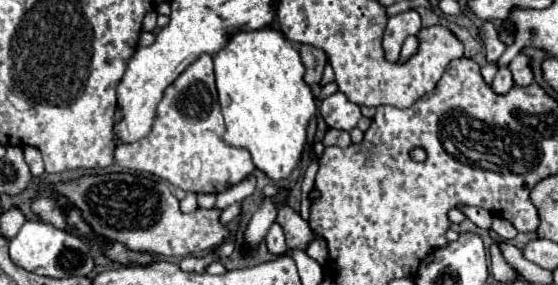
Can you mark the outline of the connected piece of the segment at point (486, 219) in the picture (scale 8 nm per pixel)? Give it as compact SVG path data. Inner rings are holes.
M458 206L458 210L462 210L480 228L490 228L490 224L492 224L492 214L488 210L484 210L484 208L478 208L478 206Z

